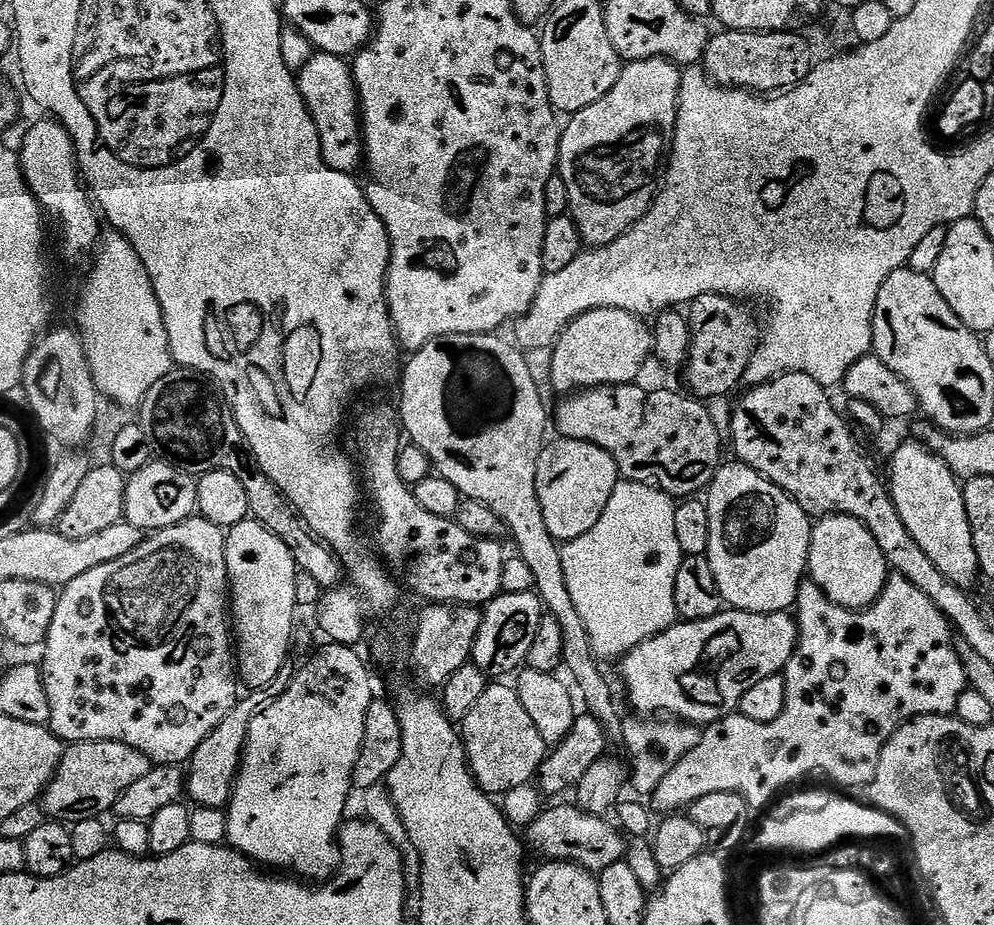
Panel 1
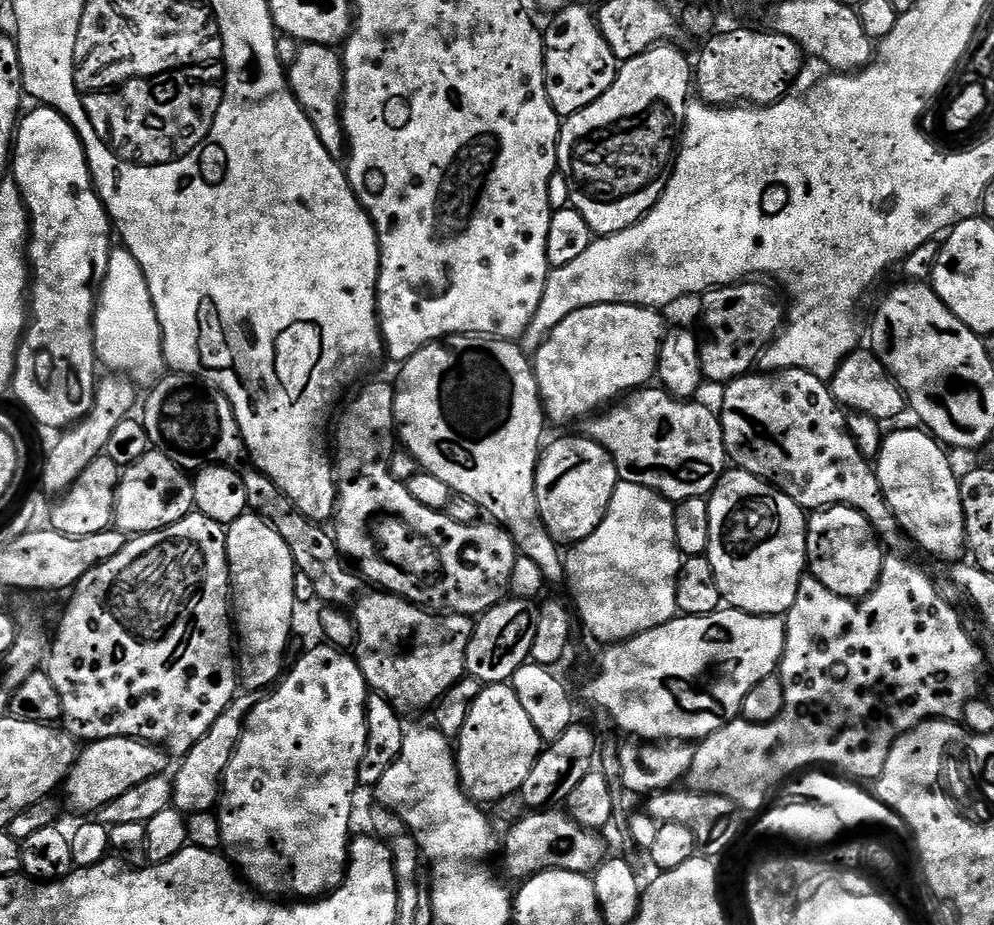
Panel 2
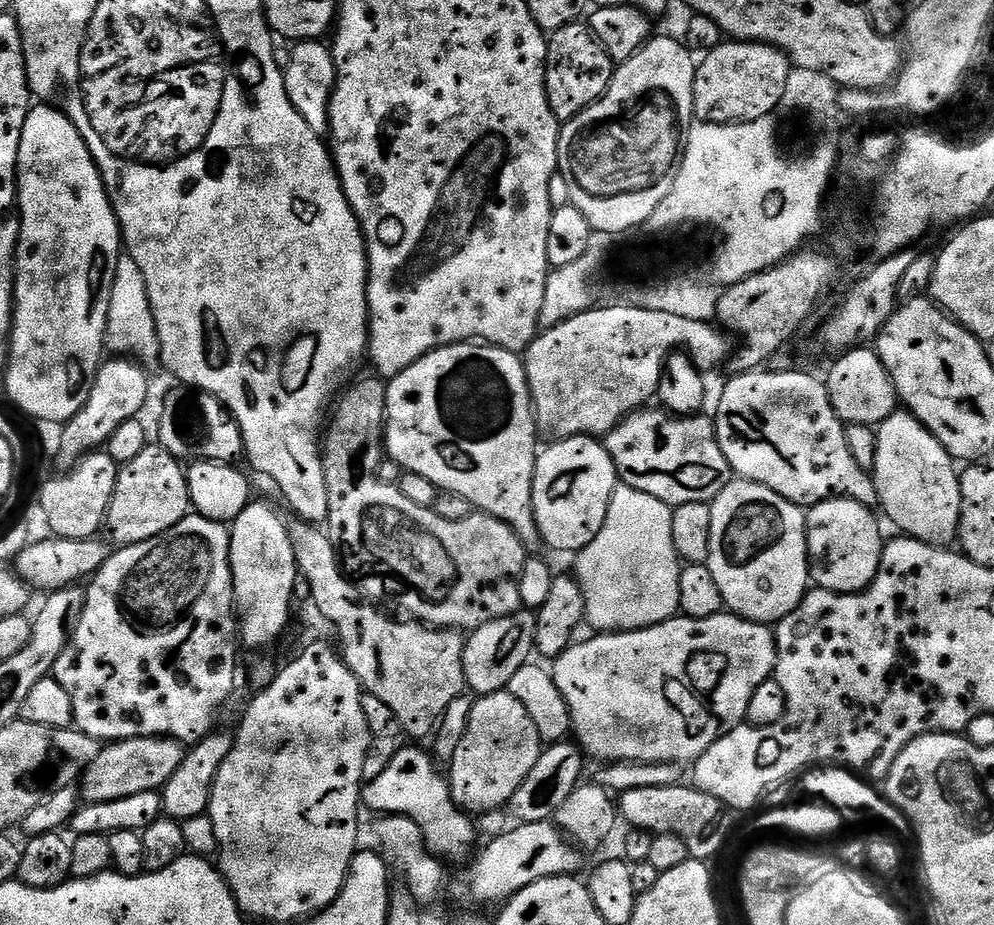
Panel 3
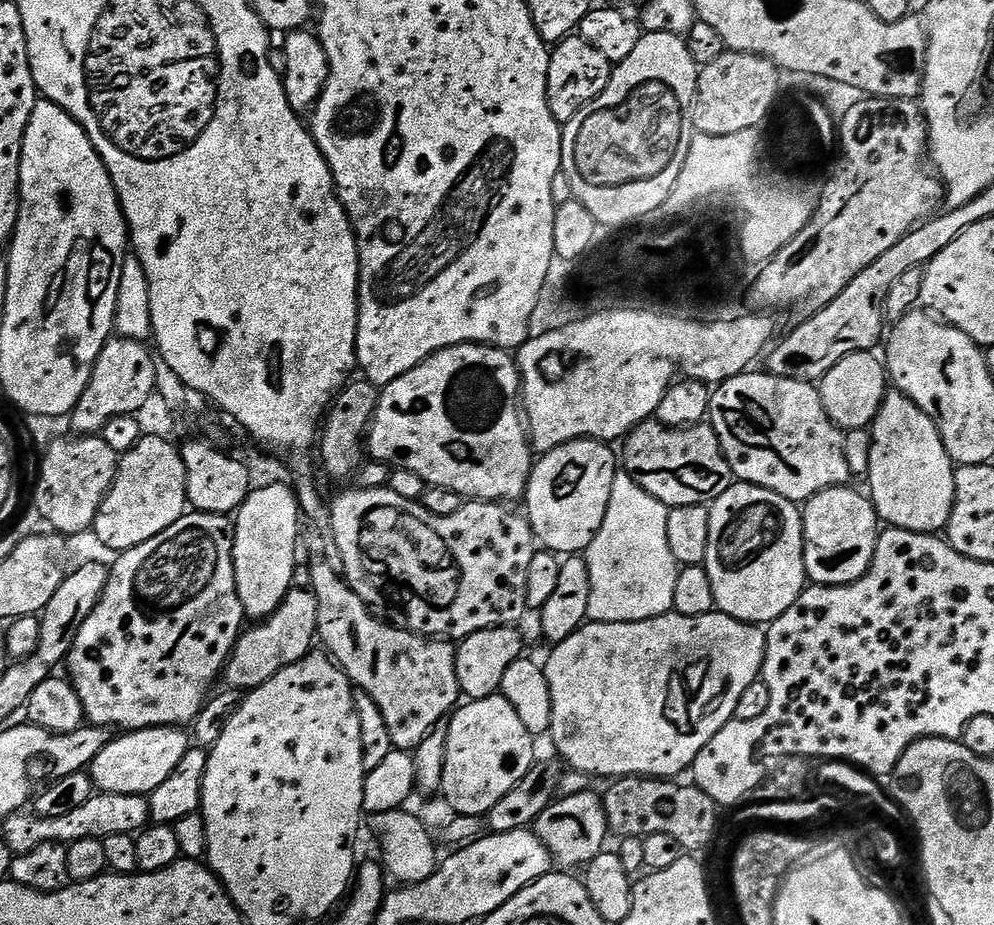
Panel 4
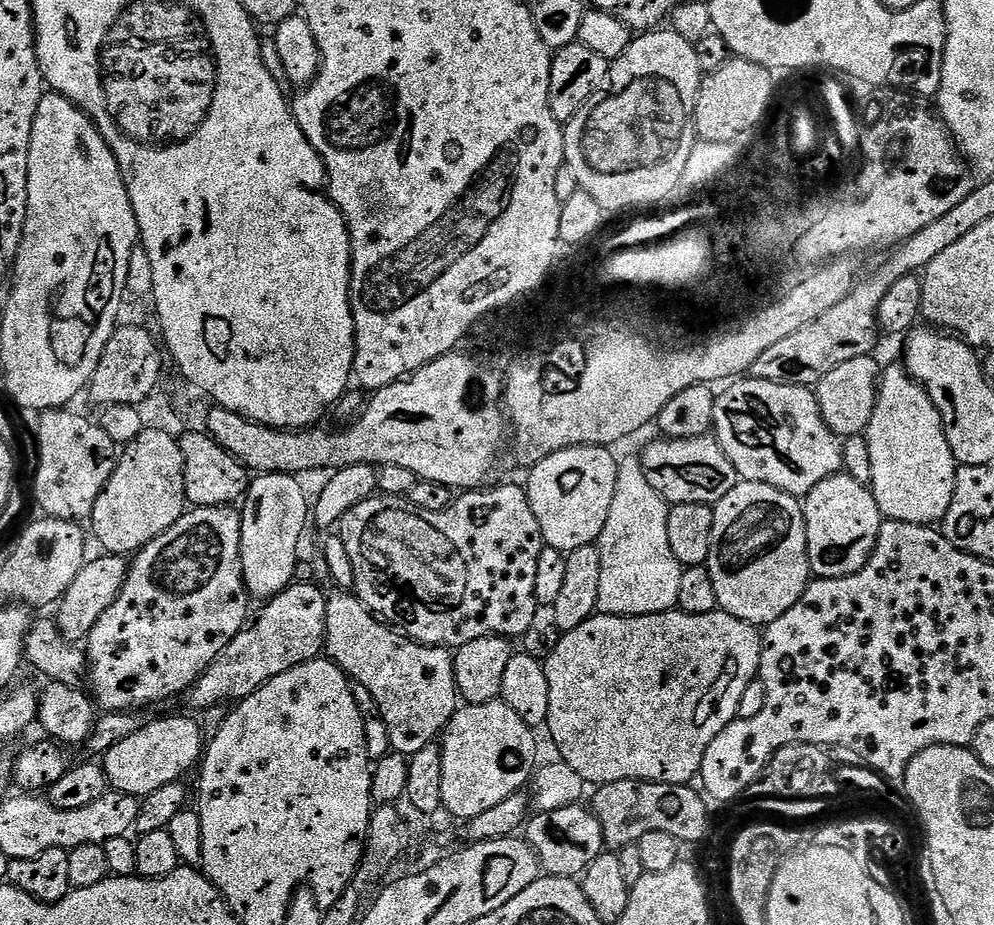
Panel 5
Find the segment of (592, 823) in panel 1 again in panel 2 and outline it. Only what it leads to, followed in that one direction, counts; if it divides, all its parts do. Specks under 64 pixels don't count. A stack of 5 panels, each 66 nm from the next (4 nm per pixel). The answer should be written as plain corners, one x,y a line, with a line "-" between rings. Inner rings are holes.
536,810
525,814
507,832
508,837
502,840
504,868
516,882
523,882
529,876
537,876
550,868
592,874
610,852
605,837
599,831
584,828
564,810

